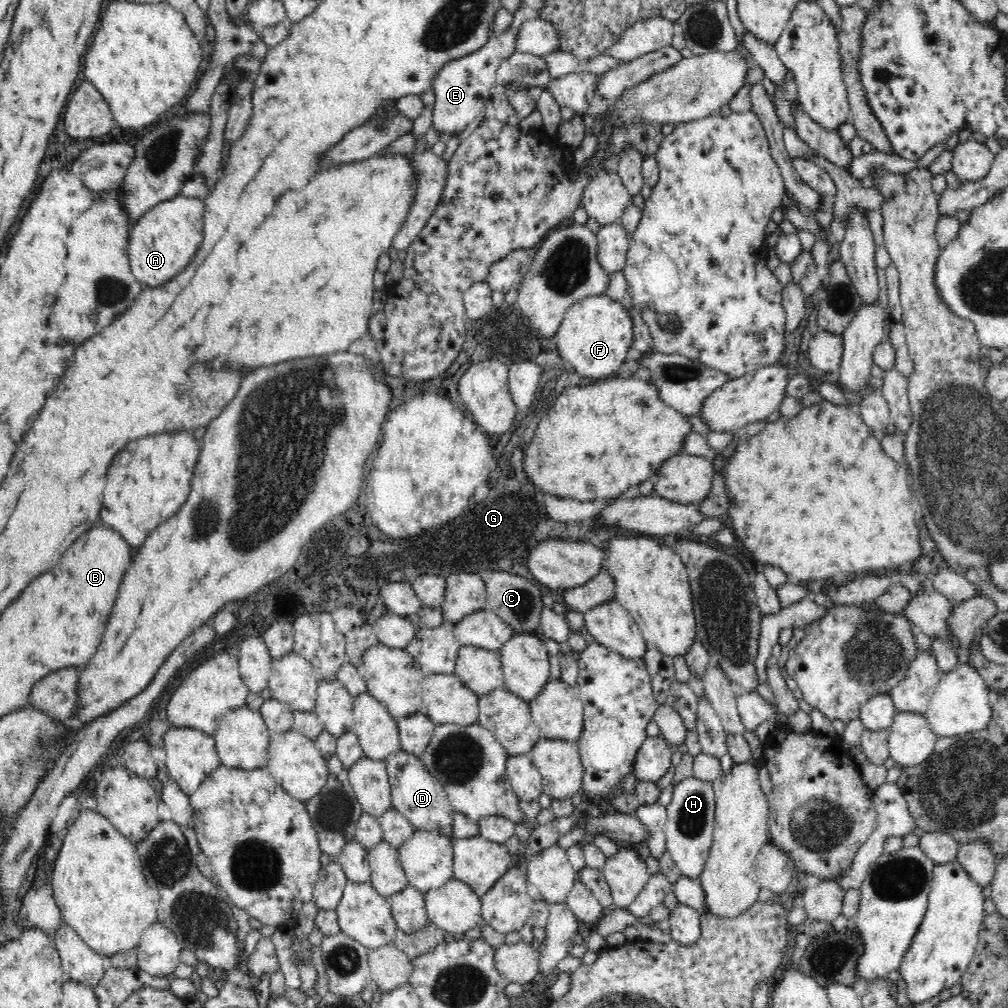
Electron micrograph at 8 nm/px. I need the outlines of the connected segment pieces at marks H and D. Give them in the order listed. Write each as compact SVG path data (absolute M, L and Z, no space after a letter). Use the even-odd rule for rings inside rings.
M694 775L680 779L680 782L676 783L671 802L666 806L667 822L664 833L667 837L667 852L681 874L688 879L699 880L708 860L713 844L715 807L714 783L700 780Z
M398 751L385 760L391 788L392 808L396 809L409 822L415 831L436 832L441 836L453 837L455 810L451 806L442 783L418 756L406 751Z

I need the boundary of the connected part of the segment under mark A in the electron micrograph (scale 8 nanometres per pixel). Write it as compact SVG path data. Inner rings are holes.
M180 194L156 204L132 224L127 244L129 265L142 286L160 286L178 276L190 264L203 241L204 214L204 201Z

